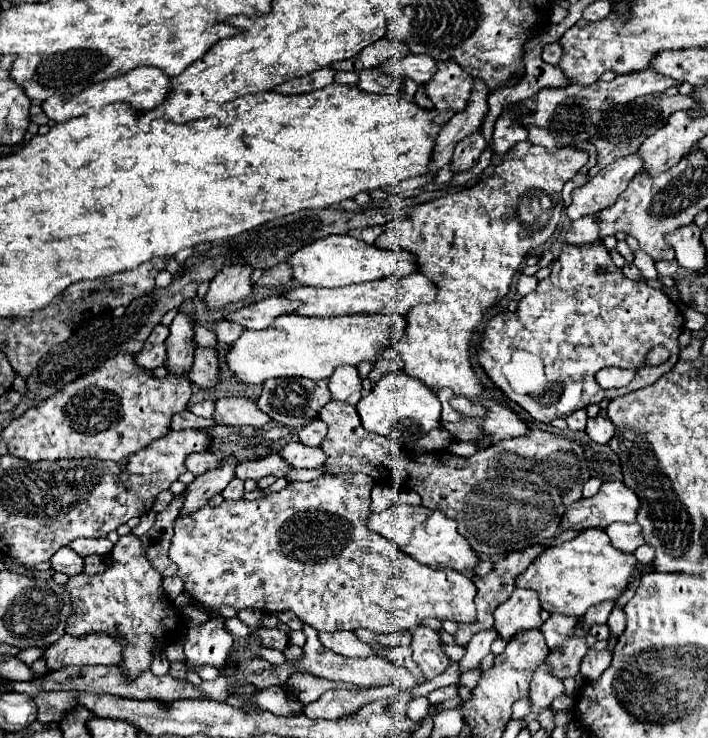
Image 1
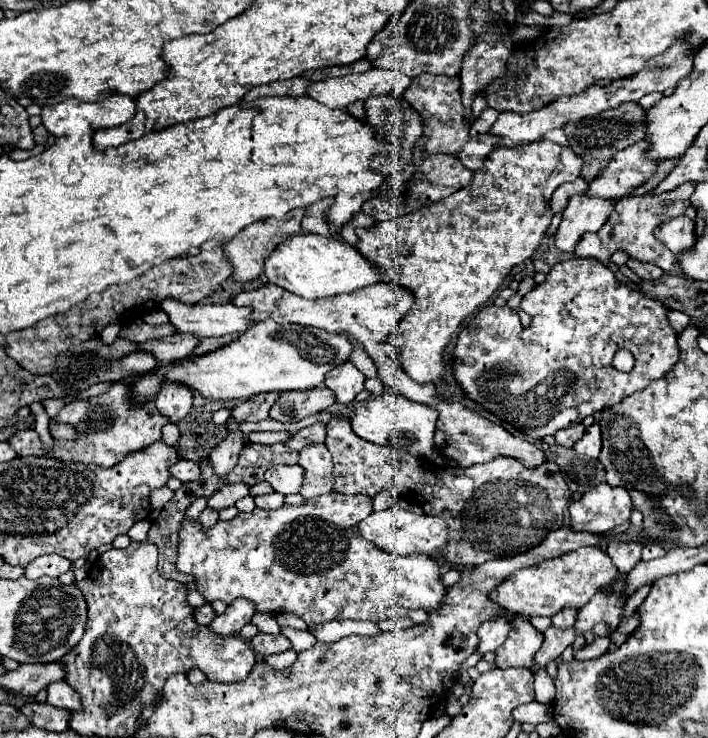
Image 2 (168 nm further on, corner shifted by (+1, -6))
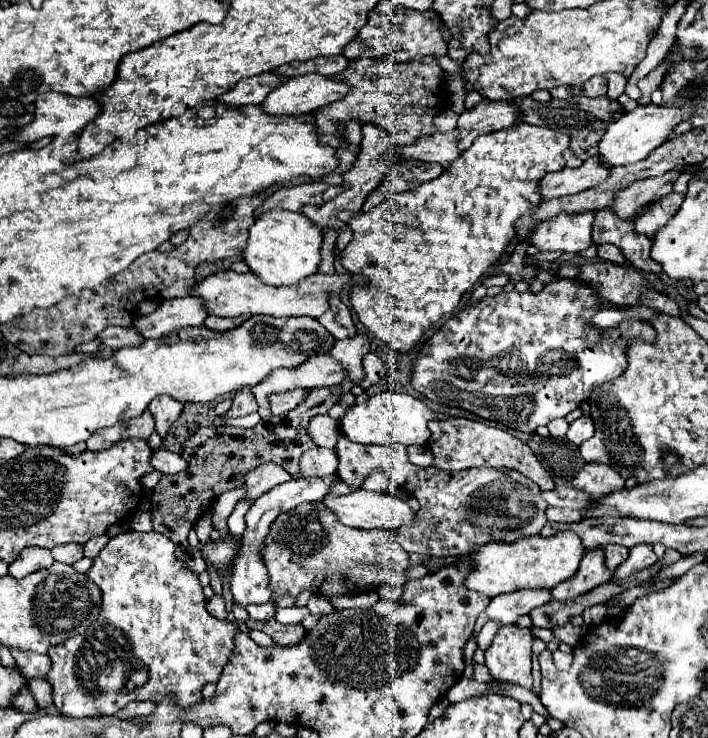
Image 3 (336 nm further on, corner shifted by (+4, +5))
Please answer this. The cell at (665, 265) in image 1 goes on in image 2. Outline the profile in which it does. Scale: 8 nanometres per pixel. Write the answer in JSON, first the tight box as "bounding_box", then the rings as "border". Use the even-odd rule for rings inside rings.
{"bounding_box":[626,258,662,279],"border":[[[629,258],[628,263],[626,263],[638,277],[642,277],[642,279],[660,279],[662,277],[662,269],[660,267],[654,267],[654,265],[650,265],[650,263],[642,263],[642,261],[636,261],[636,259]]]}

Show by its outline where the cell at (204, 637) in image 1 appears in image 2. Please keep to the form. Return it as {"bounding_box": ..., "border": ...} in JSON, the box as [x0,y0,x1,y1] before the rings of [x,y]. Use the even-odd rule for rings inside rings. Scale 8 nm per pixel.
{"bounding_box":[208,599,254,637],"border":[[[240,599],[240,601],[230,603],[226,613],[216,615],[212,623],[208,625],[208,629],[216,637],[230,637],[238,633],[246,623],[250,623],[252,615],[254,615],[254,605],[246,599]]]}

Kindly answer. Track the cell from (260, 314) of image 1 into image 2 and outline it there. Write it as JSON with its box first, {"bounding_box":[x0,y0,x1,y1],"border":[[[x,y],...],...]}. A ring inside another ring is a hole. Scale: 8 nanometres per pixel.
{"bounding_box":[160,297,254,337],"border":[[[168,297],[162,301],[160,307],[168,313],[170,323],[178,329],[178,333],[194,333],[196,337],[222,337],[228,333],[240,335],[254,325],[254,321],[250,319],[250,315],[254,311],[250,311],[250,307],[236,307],[232,303],[228,303],[228,305],[184,305],[184,303]]]}

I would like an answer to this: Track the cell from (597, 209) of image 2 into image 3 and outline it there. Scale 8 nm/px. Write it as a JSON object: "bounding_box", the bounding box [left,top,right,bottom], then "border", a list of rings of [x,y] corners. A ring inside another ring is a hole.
{"bounding_box":[531,212,595,252],"border":[[[595,212],[583,216],[555,216],[555,220],[549,220],[535,230],[531,246],[539,252],[583,252],[593,244],[593,218]]]}

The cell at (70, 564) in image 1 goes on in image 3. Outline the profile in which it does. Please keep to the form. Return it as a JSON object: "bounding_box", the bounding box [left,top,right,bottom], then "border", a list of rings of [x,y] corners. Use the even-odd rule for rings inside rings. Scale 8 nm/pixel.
{"bounding_box":[9,548,53,580],"border":[[[25,548],[15,562],[9,564],[9,576],[21,580],[31,572],[37,572],[41,568],[49,568],[53,564],[51,550],[47,548]]]}

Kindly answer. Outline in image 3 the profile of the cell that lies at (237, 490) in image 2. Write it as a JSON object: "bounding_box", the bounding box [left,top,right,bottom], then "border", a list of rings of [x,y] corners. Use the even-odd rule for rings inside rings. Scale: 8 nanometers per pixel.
{"bounding_box":[195,512,211,544],"border":[[[209,512],[207,516],[201,516],[201,518],[197,520],[195,532],[197,532],[201,544],[207,544],[207,542],[211,540],[211,538],[209,538],[209,534],[211,534],[211,512]]]}

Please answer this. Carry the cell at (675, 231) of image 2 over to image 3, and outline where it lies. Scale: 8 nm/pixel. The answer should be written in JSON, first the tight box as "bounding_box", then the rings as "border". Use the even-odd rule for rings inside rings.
{"bounding_box":[633,192,683,238],"border":[[[671,192],[659,200],[655,200],[645,212],[637,214],[633,224],[635,224],[635,232],[637,234],[645,234],[647,238],[655,236],[655,232],[667,224],[671,220],[671,216],[675,216],[675,212],[679,210],[681,202],[683,202],[683,194]]]}

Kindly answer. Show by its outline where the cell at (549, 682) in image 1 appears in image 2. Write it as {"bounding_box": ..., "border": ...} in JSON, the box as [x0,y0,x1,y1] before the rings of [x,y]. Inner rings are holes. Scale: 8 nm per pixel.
{"bounding_box":[532,627,576,673],"border":[[[548,627],[548,629],[544,631],[544,643],[542,643],[540,651],[538,651],[536,657],[534,657],[536,661],[534,661],[534,665],[532,665],[532,671],[538,673],[540,669],[546,669],[546,665],[548,665],[550,661],[558,661],[560,655],[562,655],[562,651],[564,651],[568,645],[572,645],[574,639],[576,639],[574,629],[562,631],[562,629],[556,629],[556,627]]]}

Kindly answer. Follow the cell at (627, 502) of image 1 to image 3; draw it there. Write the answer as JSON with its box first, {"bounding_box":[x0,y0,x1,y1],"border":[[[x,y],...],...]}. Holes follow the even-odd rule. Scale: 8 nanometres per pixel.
{"bounding_box":[573,462,625,496],"border":[[[591,462],[577,472],[573,486],[591,492],[591,496],[603,496],[603,492],[611,492],[611,488],[623,488],[625,480],[611,466]]]}

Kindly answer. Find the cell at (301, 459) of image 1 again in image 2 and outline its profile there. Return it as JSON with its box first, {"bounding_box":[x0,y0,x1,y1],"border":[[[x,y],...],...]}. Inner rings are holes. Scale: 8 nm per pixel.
{"bounding_box":[264,465,304,495],"border":[[[274,465],[266,471],[264,479],[274,487],[274,491],[288,495],[288,493],[298,493],[298,487],[302,485],[304,479],[304,467],[296,465]]]}

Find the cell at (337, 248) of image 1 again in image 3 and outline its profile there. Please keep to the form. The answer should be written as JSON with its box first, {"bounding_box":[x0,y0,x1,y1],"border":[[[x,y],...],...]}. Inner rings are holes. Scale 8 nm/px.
{"bounding_box":[241,208,323,286],"border":[[[275,208],[255,218],[255,224],[249,228],[247,246],[243,248],[241,258],[263,284],[289,286],[311,274],[317,274],[317,266],[321,262],[321,244],[323,232],[301,212]]]}

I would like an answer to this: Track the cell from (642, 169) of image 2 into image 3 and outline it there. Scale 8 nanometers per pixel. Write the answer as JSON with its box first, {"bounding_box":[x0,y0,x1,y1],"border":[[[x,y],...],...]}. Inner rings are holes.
{"bounding_box":[539,156,611,200],"border":[[[593,156],[591,160],[583,162],[579,168],[565,166],[559,172],[549,172],[547,176],[543,176],[543,180],[539,182],[539,194],[543,200],[571,196],[571,194],[577,194],[591,186],[601,184],[603,180],[609,178],[609,172],[611,170],[603,168],[599,164],[599,158]]]}

